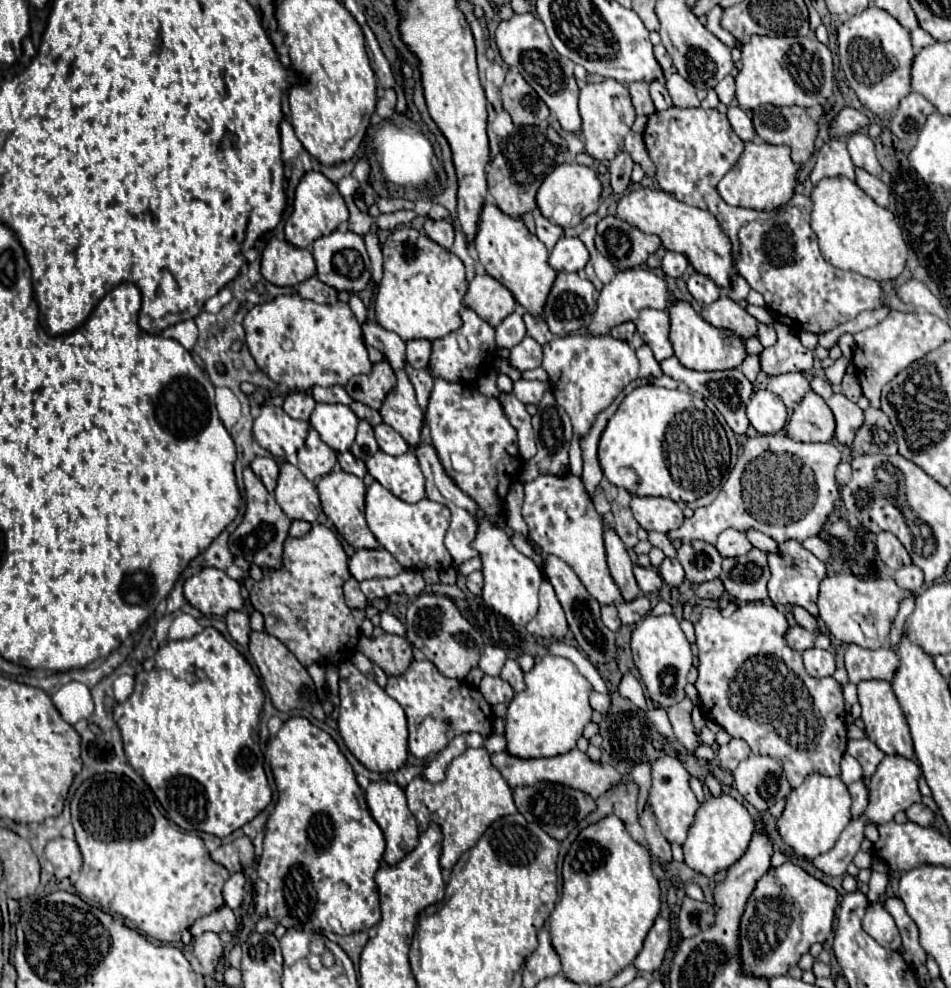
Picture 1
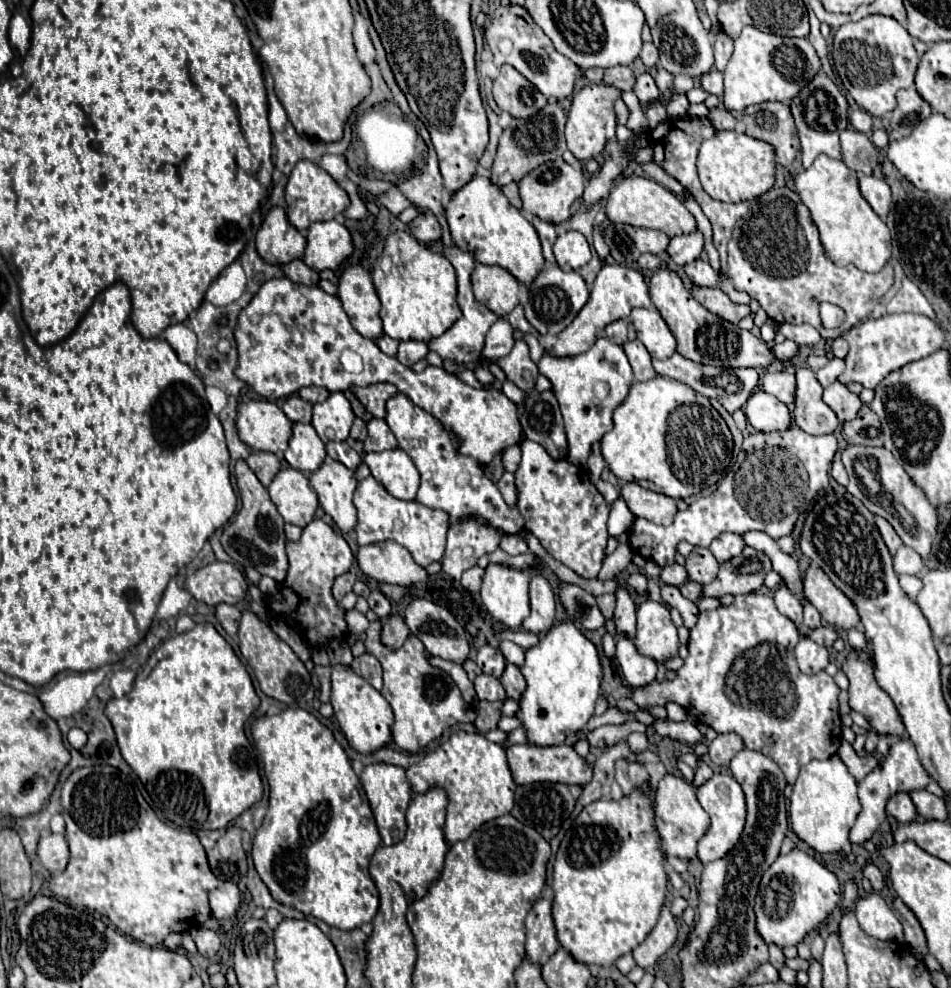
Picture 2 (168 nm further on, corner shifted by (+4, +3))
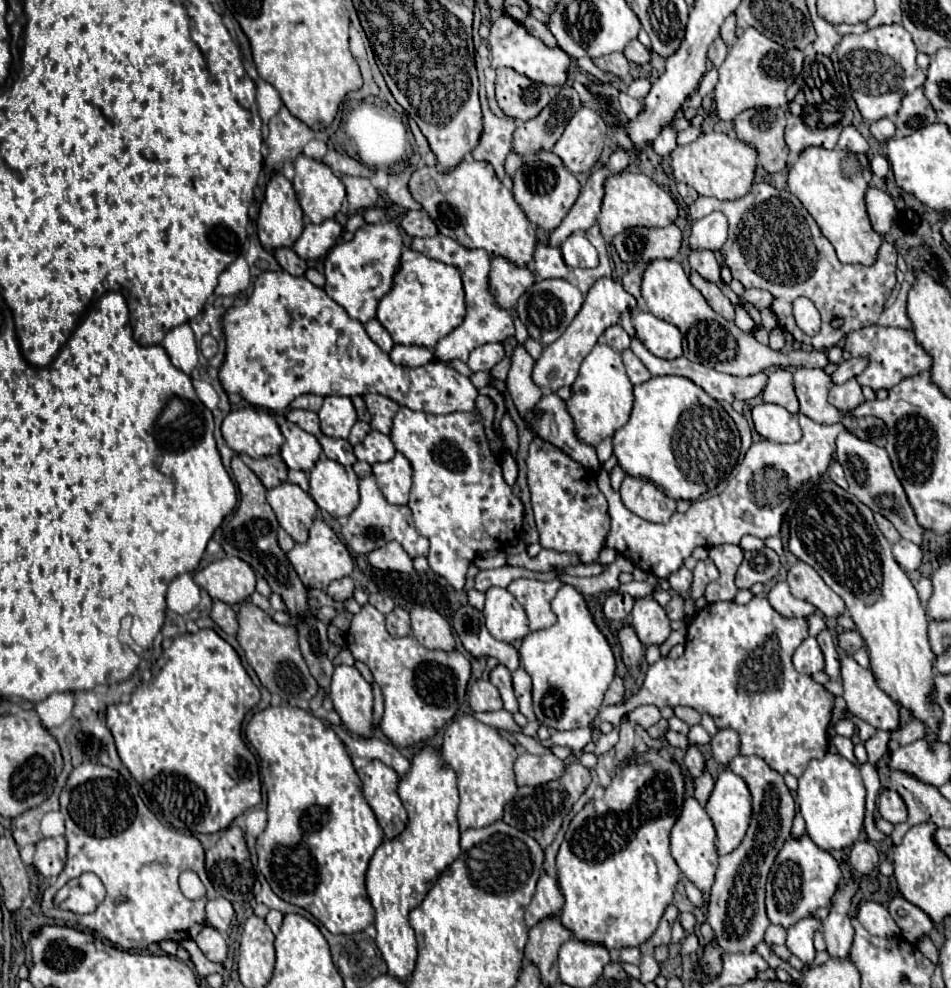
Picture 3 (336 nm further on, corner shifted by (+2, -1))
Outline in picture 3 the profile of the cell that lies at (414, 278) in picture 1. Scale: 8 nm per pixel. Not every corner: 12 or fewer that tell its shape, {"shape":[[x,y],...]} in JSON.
{"shape":[[405,247],[377,321],[433,349],[461,325],[459,271]]}

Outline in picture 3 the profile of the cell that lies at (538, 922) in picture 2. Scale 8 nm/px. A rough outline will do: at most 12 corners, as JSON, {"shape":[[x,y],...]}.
{"shape":[[543,873],[525,909],[527,927],[559,917],[565,899],[557,881]]}

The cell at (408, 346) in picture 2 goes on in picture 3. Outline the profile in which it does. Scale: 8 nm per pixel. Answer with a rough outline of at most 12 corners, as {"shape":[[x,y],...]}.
{"shape":[[395,345],[391,361],[403,367],[421,367],[433,361],[427,347]]}

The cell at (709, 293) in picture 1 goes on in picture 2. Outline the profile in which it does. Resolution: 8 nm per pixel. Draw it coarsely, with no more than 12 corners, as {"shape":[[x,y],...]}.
{"shape":[[709,261],[687,263],[685,273],[693,285],[715,287],[717,273]]}

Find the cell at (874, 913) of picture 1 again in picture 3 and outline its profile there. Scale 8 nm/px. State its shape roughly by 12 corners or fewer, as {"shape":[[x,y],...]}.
{"shape":[[861,903],[857,919],[871,935],[899,935],[887,907]]}

